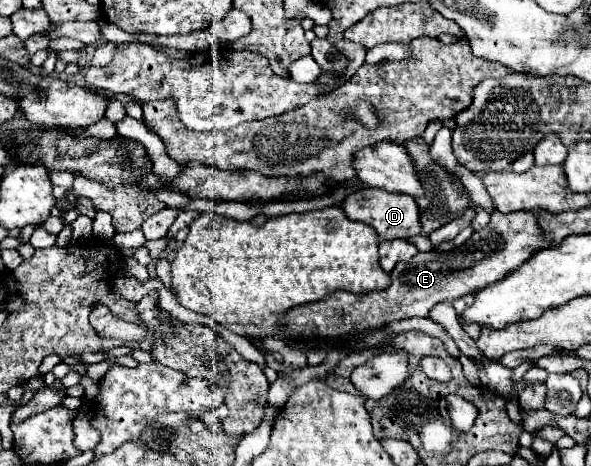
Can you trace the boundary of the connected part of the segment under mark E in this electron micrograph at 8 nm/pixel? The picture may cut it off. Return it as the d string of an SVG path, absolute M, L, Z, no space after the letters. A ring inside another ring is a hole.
M493 211L489 225L483 231L475 231L465 245L451 251L433 249L427 253L417 253L409 263L399 263L393 269L391 285L385 291L365 295L335 291L323 301L291 309L283 319L287 327L283 337L343 337L369 327L385 327L399 319L427 317L435 303L453 303L455 299L461 299L465 295L471 295L473 291L485 289L487 285L501 281L547 245L549 239L543 235L537 213Z

